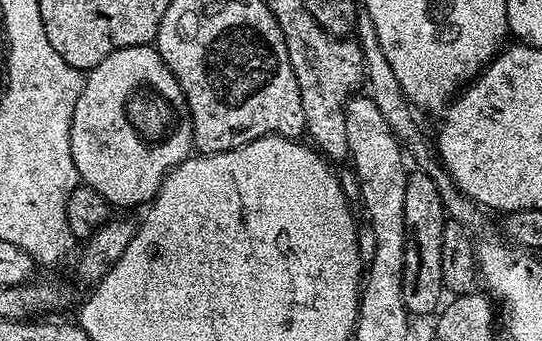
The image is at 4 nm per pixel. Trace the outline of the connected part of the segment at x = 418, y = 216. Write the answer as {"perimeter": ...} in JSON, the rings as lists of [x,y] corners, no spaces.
{"perimeter":[[[412,171],[405,186],[407,249],[404,254],[403,276],[403,297],[411,316],[434,313],[444,299],[445,289],[441,278],[441,234],[445,234],[447,222],[448,217],[445,207],[442,206],[436,182],[421,171]]]}

